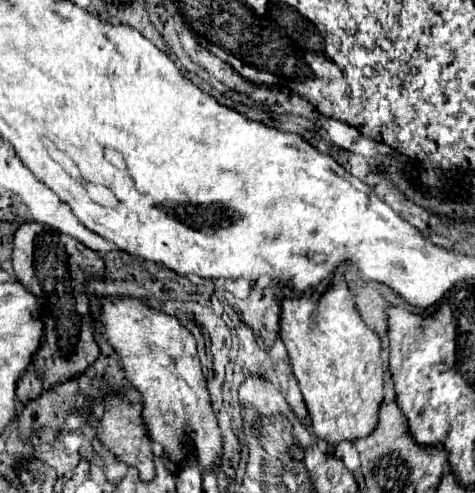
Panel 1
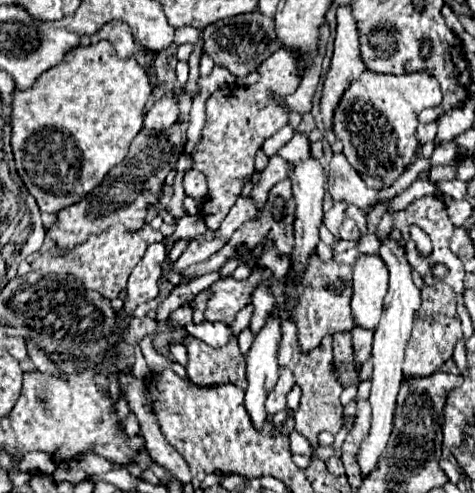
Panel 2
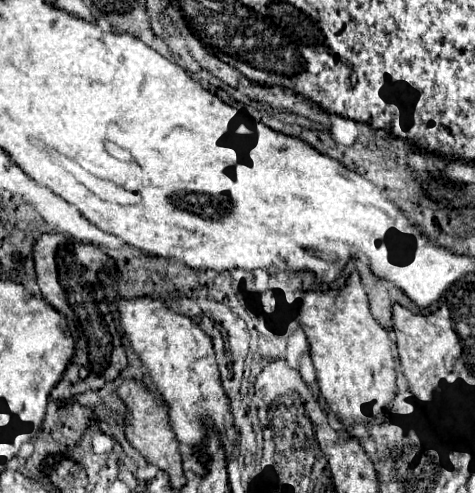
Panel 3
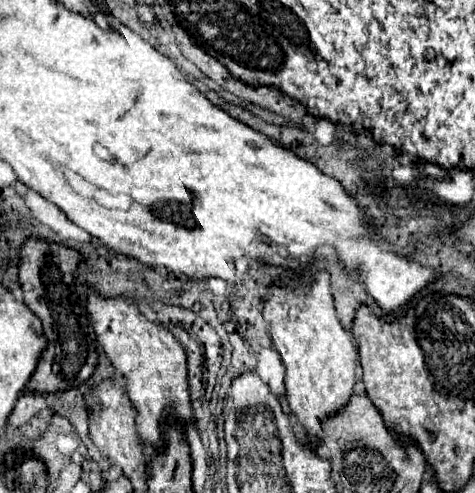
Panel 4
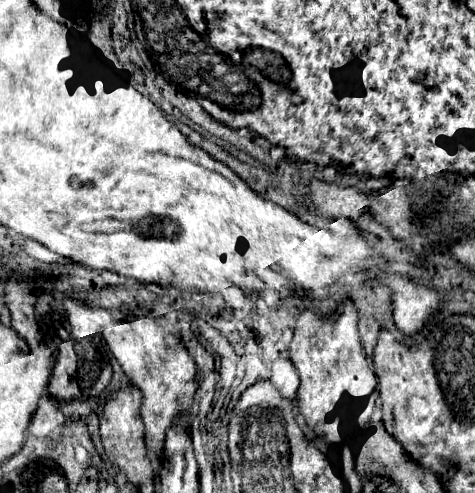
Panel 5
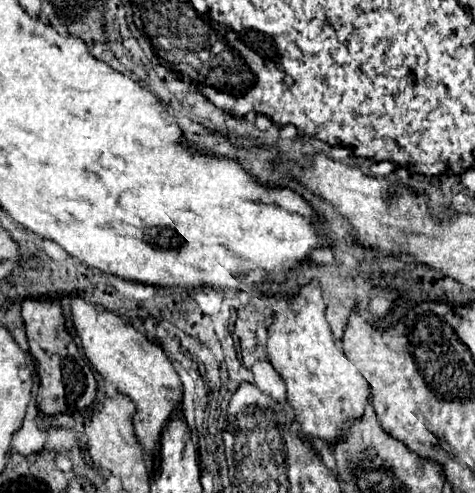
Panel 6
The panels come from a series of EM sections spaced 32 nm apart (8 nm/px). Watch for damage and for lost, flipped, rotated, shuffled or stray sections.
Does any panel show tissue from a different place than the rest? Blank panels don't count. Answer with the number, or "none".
2

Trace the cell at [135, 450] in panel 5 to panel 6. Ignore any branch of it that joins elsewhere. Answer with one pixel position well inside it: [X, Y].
[113, 445]

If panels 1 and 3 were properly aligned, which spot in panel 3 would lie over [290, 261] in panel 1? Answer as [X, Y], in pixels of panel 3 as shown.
[309, 261]

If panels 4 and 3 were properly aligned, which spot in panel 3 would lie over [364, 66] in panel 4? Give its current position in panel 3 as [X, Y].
[377, 59]

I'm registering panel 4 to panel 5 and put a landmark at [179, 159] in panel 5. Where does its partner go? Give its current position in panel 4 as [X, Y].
[194, 125]

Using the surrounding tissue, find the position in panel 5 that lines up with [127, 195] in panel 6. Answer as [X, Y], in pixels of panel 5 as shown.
[114, 192]

